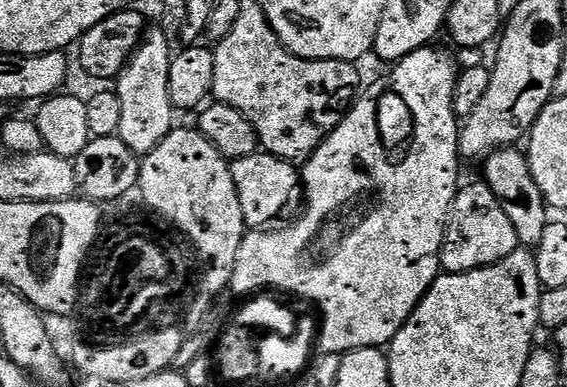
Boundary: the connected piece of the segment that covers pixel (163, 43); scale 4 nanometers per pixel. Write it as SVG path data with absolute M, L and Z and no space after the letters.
M151 25L142 39L142 45L116 79L116 92L121 105L120 128L116 137L139 156L150 154L176 129L176 111L172 96L168 96L168 68L172 57L170 46L171 39L166 37L161 25Z

